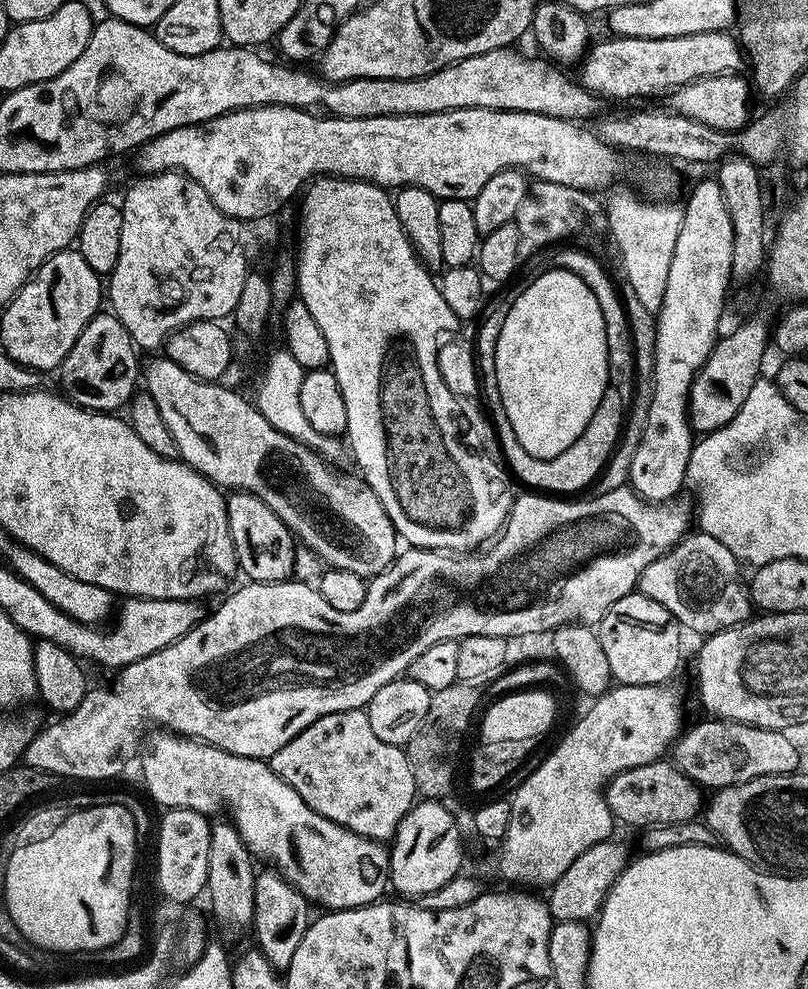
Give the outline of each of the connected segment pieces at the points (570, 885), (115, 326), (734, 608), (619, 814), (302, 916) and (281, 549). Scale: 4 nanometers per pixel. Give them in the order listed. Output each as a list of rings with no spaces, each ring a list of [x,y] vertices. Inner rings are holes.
[[[619,838],[603,840],[598,842],[598,846],[590,846],[586,854],[578,854],[578,858],[574,858],[574,862],[566,870],[566,874],[562,874],[562,878],[558,878],[555,884],[551,885],[549,892],[552,893],[546,896],[553,921],[591,921],[599,913],[608,891],[629,863],[628,848]]]
[[[98,314],[78,334],[78,342],[70,346],[70,354],[59,366],[63,395],[81,408],[105,414],[115,413],[132,400],[142,376],[142,364],[136,361],[138,349],[126,326],[111,314]],[[137,382],[137,386],[136,386]]]
[[[702,531],[692,535],[685,535],[680,543],[642,570],[638,591],[658,602],[658,606],[666,606],[687,631],[689,628],[692,632],[711,634],[743,624],[753,615],[754,605],[745,577],[744,580],[740,577],[740,561],[718,542],[718,538],[710,538],[710,534]]]
[[[664,758],[646,766],[634,766],[630,770],[619,772],[604,790],[604,800],[610,806],[613,821],[620,823],[621,820],[638,830],[695,821],[702,812],[700,795],[700,785],[695,784],[689,776],[678,771],[675,764]]]
[[[261,871],[254,882],[254,918],[251,931],[256,932],[255,947],[271,962],[272,967],[286,970],[290,966],[290,958],[294,958],[294,950],[298,950],[298,942],[302,942],[302,934],[310,923],[310,904],[279,872],[267,871]]]
[[[233,491],[227,497],[226,514],[230,526],[230,538],[234,542],[234,554],[239,571],[245,572],[248,575],[245,577],[249,581],[257,584],[277,584],[293,575],[298,546],[292,542],[294,533],[284,525],[282,518],[278,518],[278,514],[274,514],[274,510],[270,510],[268,500],[258,495],[255,491]]]

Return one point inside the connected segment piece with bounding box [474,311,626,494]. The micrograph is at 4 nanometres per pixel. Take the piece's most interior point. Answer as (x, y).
(571, 471)

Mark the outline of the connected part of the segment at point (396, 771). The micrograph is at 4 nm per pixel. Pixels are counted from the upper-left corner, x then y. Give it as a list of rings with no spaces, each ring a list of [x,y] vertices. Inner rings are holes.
[[[364,708],[342,710],[338,714],[326,714],[318,718],[298,738],[286,742],[282,750],[270,757],[274,774],[294,788],[322,818],[338,826],[348,828],[354,834],[381,842],[391,841],[396,835],[402,818],[414,807],[418,800],[414,774],[410,774],[407,751],[399,744],[387,744],[374,734],[370,718]]]

